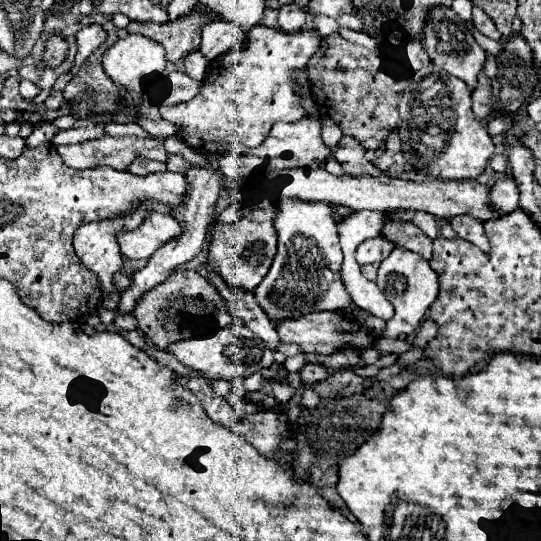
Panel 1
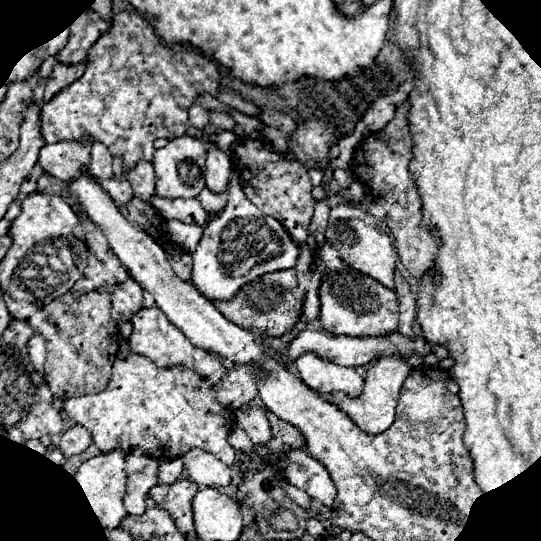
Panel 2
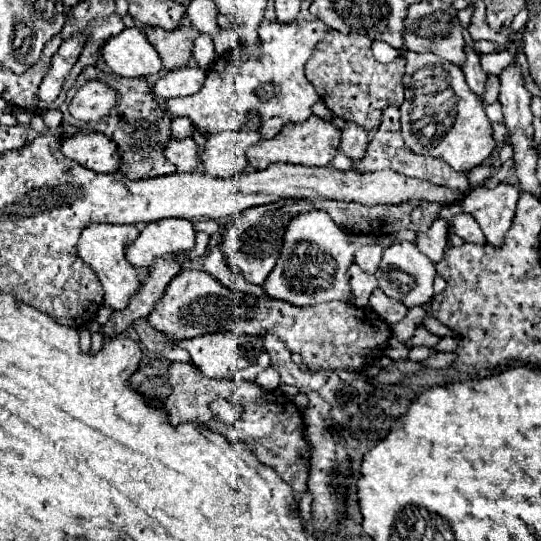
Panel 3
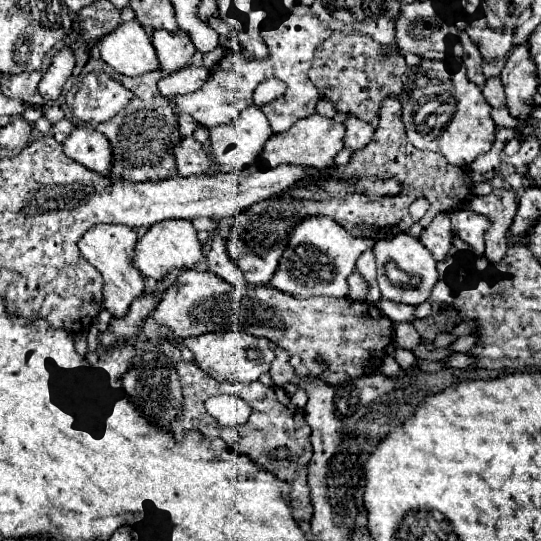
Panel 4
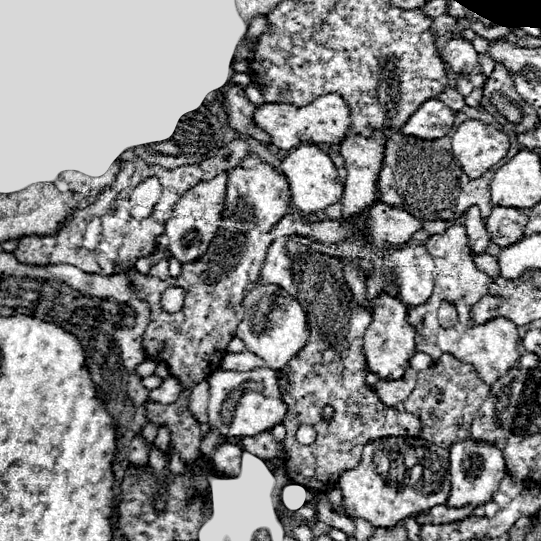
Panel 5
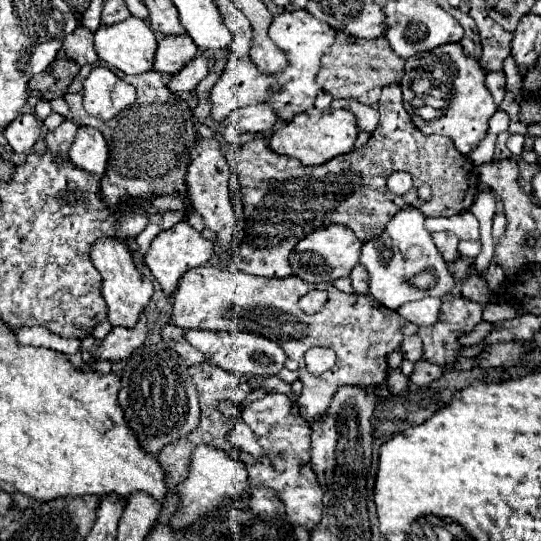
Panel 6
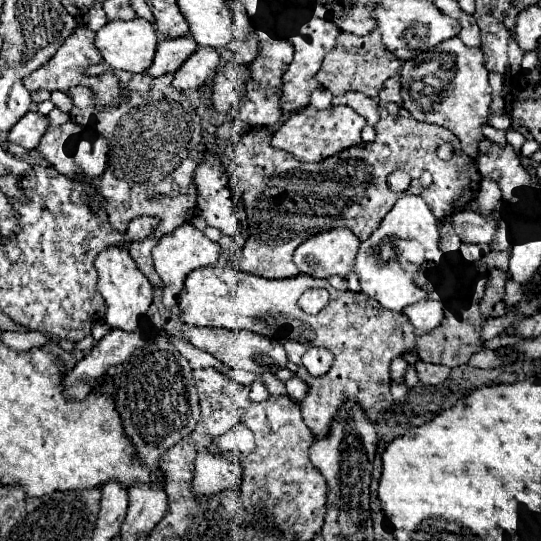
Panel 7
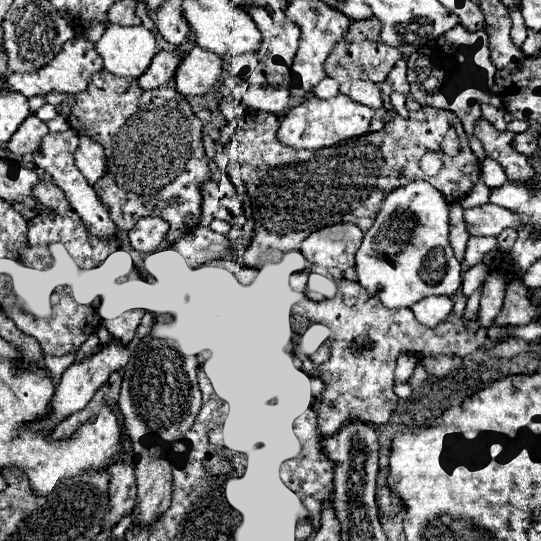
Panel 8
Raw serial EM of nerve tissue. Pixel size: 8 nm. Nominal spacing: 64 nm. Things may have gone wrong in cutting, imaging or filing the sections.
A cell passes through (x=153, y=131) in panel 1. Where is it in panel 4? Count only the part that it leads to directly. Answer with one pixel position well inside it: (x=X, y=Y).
(x=187, y=123)

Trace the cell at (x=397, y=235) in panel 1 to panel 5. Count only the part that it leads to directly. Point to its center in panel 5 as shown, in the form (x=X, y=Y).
(x=263, y=446)

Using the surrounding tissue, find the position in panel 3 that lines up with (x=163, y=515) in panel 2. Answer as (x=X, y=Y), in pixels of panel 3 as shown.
(x=173, y=22)

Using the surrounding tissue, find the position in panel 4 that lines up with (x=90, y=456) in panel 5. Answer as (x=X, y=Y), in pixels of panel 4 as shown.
(x=492, y=405)

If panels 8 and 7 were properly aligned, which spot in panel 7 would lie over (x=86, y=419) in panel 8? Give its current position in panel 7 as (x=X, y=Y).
(x=89, y=411)

